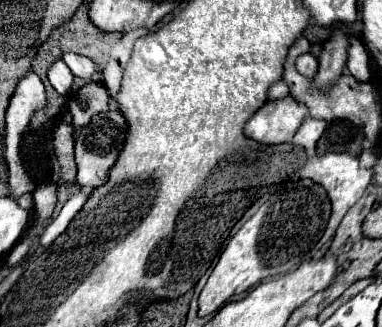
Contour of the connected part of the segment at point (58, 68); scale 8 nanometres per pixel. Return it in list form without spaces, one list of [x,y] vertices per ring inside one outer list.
[[[58,59],[58,61],[50,67],[50,71],[48,71],[48,79],[50,79],[52,87],[54,87],[60,95],[66,95],[66,93],[70,91],[70,87],[72,87],[74,75],[72,75],[72,71],[68,69],[68,65],[66,65],[62,59]]]

